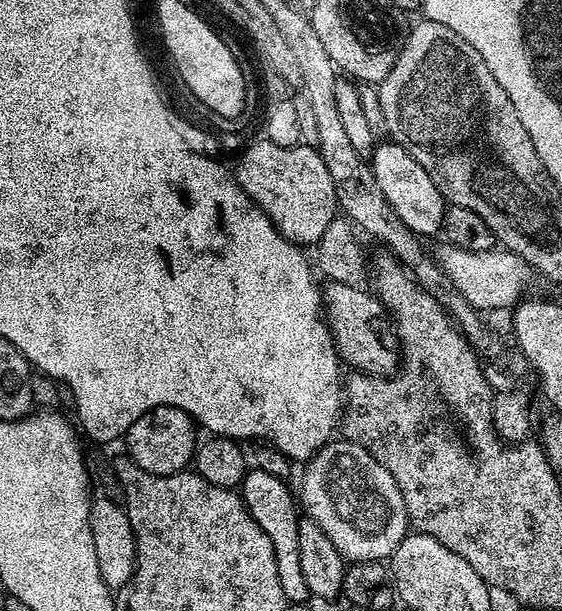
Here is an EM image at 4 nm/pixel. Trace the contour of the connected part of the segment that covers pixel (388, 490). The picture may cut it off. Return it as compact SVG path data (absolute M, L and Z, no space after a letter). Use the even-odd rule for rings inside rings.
M348 440L337 441L330 441L306 463L301 494L299 490L300 503L306 515L323 528L324 534L330 537L346 561L386 561L409 532L406 502L403 500L402 492L395 483L394 474L387 471L387 468L375 460L366 449Z

